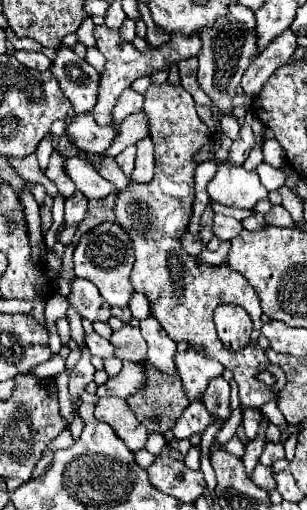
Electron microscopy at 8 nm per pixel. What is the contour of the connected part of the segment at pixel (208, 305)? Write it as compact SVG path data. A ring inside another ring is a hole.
M169 84L149 86L149 90L145 92L143 112L145 112L147 122L149 122L149 136L155 144L155 178L151 180L151 184L129 184L123 192L117 194L115 206L113 206L115 220L131 236L133 250L135 250L135 264L133 264L133 272L131 272L133 288L135 288L135 292L147 296L147 300L151 304L151 316L159 320L159 324L163 326L163 330L167 332L167 336L173 342L187 342L189 348L201 348L207 358L219 360L227 370L231 370L235 374L241 408L261 408L263 404L277 400L279 390L273 390L271 386L267 386L265 382L261 382L257 378L263 370L269 368L269 360L265 358L263 348L257 346L257 338L261 334L259 296L255 294L251 284L239 272L229 268L227 262L219 264L219 266L203 264L195 256L183 252L183 246L181 246L181 236L187 234L187 224L191 220L191 204L195 200L195 188L193 188L195 186L193 174L195 174L195 166L197 166L195 154L205 144L213 142L213 132L209 130L207 124L201 122L201 118L195 112L195 102L191 100L191 94L185 92L181 86L169 86ZM221 304L243 306L253 320L251 344L239 352L225 350L217 338L215 328L213 328L213 310Z

